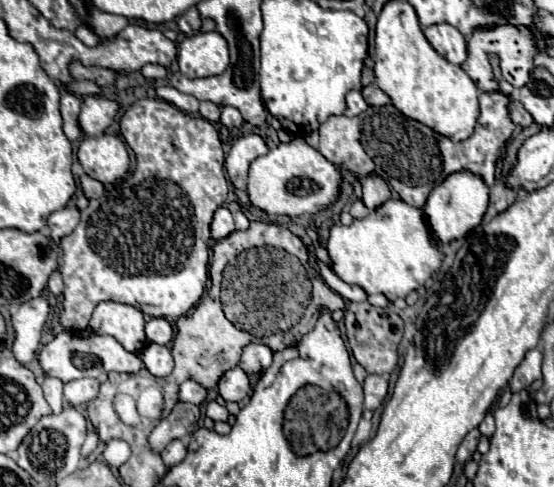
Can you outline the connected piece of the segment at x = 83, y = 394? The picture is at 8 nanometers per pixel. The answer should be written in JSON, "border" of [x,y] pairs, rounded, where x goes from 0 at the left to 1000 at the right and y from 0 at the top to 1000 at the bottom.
{"border":[[[139,778],[139,782],[117,786],[114,819],[121,819],[128,832],[153,832],[175,815],[179,795],[182,795],[179,778]]]}

